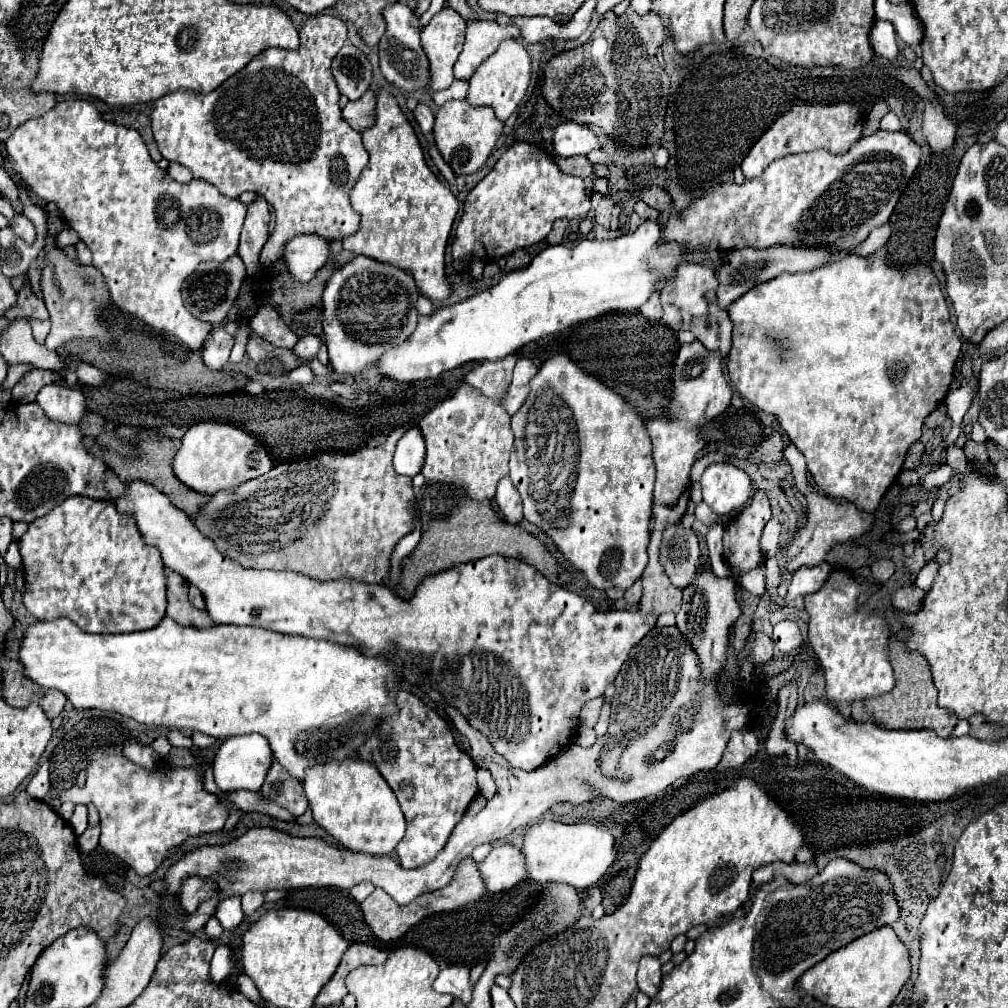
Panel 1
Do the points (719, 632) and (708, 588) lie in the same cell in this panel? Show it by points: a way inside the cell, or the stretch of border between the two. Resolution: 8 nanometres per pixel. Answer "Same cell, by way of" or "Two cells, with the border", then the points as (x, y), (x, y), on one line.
Same cell, by way of (715, 610)

